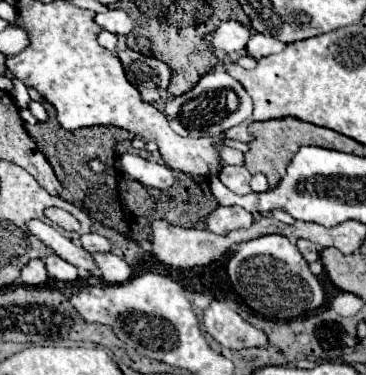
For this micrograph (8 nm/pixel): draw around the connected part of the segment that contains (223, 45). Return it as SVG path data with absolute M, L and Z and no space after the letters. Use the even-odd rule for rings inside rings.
M224 21L212 39L212 49L220 49L226 53L240 53L250 39L250 31L238 21Z

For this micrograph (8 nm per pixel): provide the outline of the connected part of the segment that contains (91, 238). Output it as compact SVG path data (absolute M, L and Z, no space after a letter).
M86 233L80 237L80 245L88 253L100 253L100 251L110 251L110 241L98 233Z

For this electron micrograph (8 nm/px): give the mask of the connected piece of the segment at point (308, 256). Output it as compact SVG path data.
M300 239L300 241L296 243L296 247L298 247L298 251L302 253L302 257L304 257L308 263L312 263L312 261L318 261L320 247L316 247L316 243L312 243L312 241L306 241L306 239Z

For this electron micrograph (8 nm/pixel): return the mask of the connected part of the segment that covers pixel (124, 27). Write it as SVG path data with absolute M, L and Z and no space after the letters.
M110 9L108 13L98 13L96 15L96 23L116 35L128 35L134 27L134 21L120 9Z

